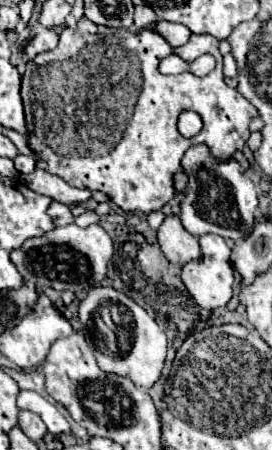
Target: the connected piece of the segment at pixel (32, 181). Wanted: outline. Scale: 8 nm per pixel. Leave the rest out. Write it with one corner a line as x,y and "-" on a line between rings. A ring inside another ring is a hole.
35,168
31,174
21,176
21,180
29,190
33,190
37,194
43,194
43,196
49,196
49,198
53,198
53,200
57,200
61,204
67,204
67,206
81,204
81,202
89,200
93,194
87,188
69,186
59,176
53,176
47,170
41,170
41,168

